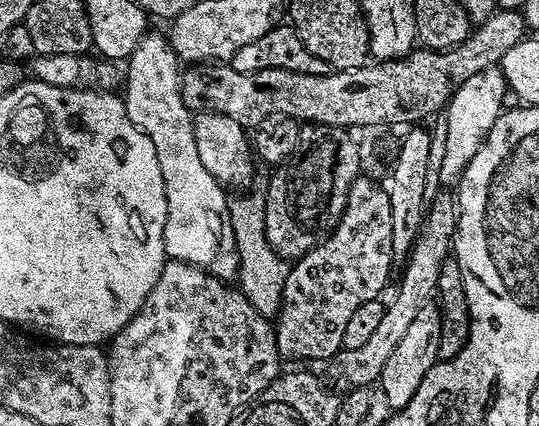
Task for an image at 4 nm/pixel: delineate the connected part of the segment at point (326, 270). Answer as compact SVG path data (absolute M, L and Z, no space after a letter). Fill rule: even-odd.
M360 176L354 181L352 188L348 188L346 207L334 231L287 269L282 304L278 308L274 331L278 352L283 359L333 359L342 349L344 324L348 324L352 312L356 312L360 304L368 304L379 297L378 293L385 288L386 281L390 278L390 265L395 265L395 262L392 252L392 204L388 204L386 187L381 181L373 182L366 176Z

